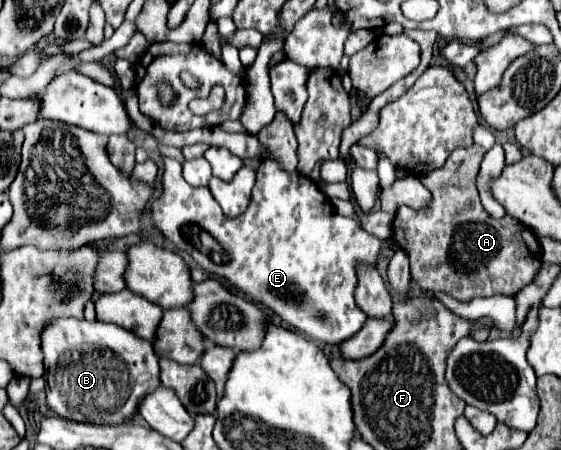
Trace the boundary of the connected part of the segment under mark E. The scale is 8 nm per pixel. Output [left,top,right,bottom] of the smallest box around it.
[152,158,391,344]

